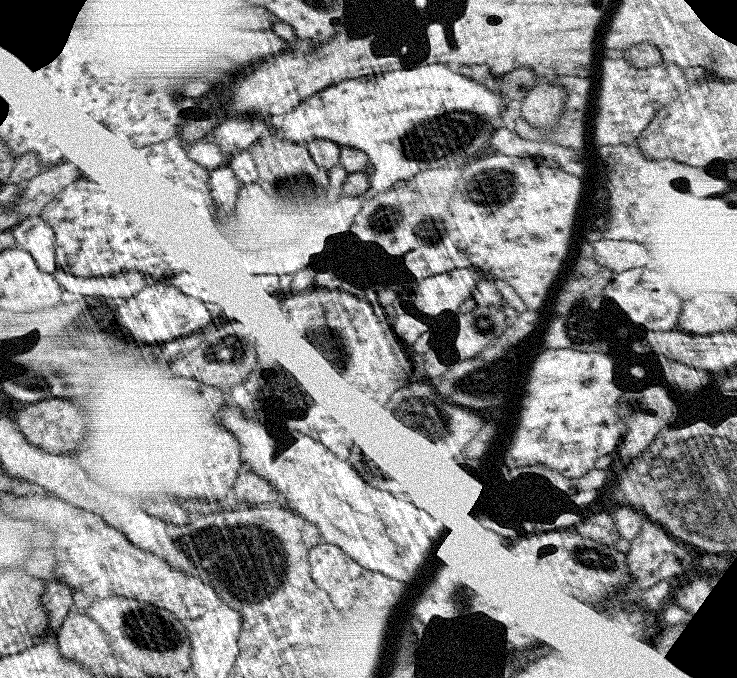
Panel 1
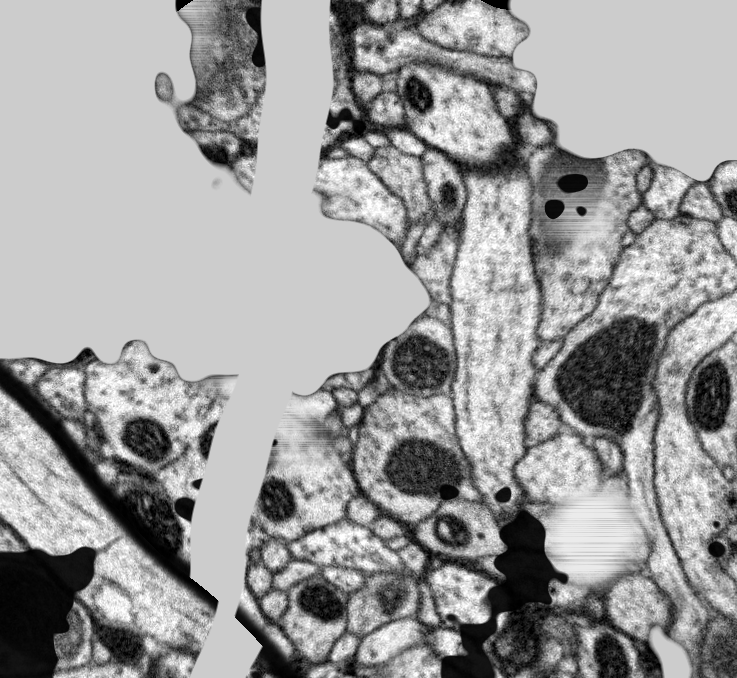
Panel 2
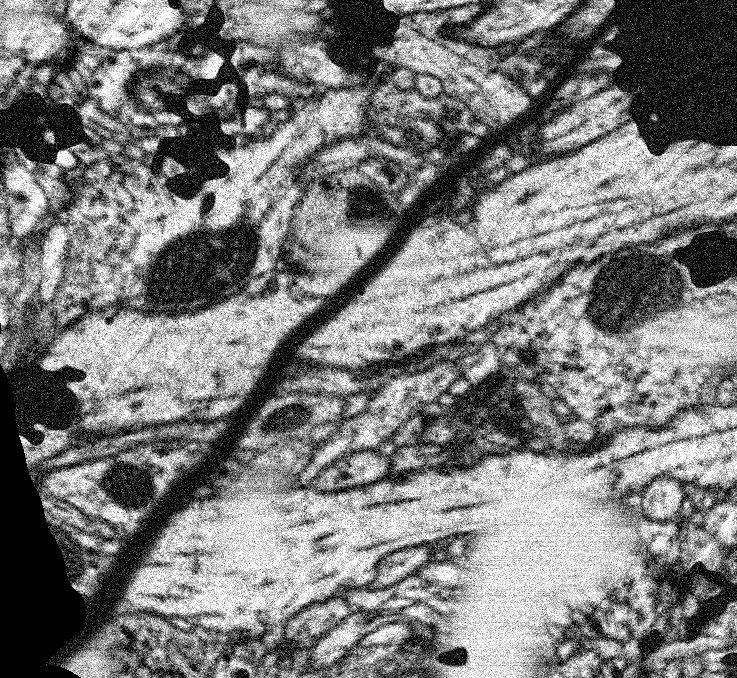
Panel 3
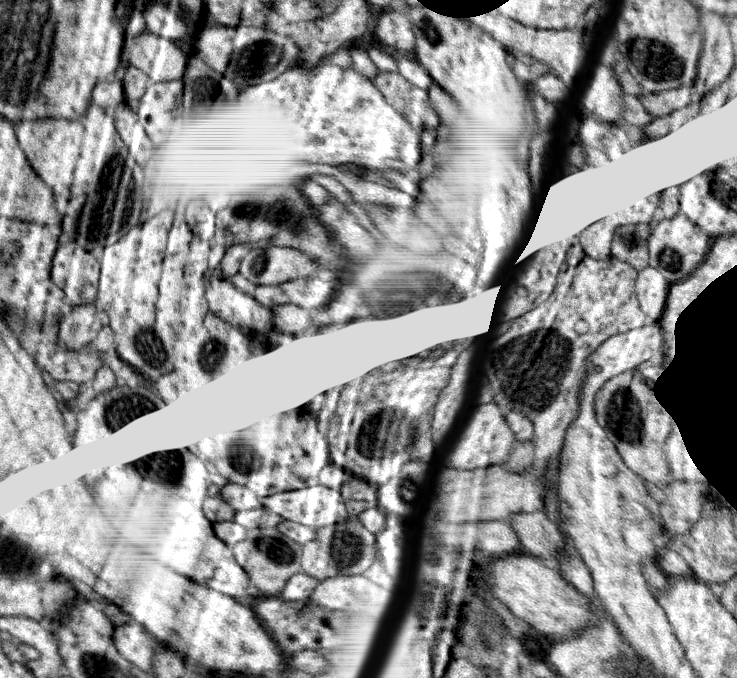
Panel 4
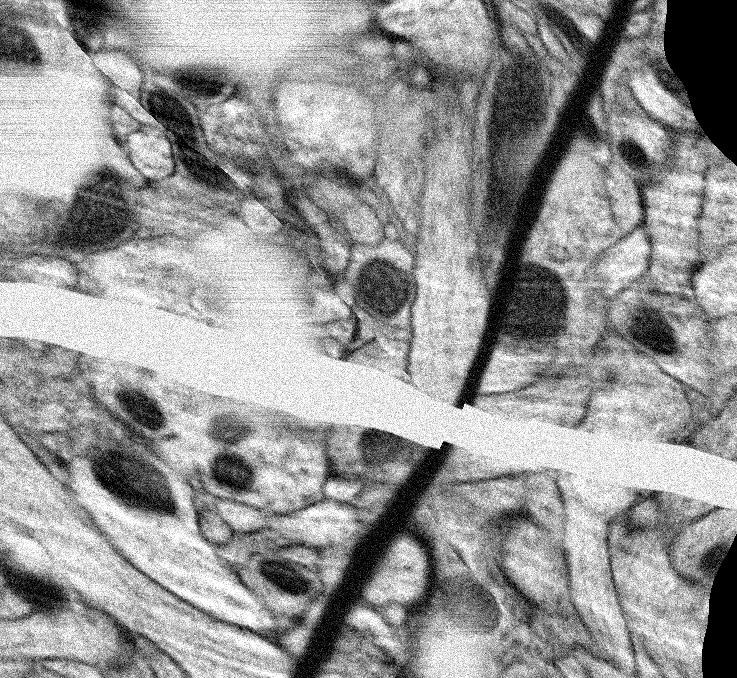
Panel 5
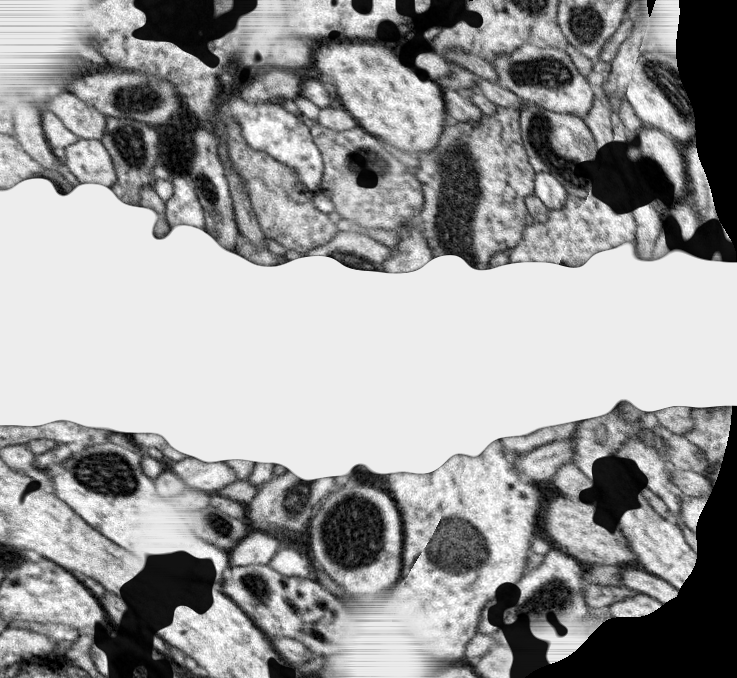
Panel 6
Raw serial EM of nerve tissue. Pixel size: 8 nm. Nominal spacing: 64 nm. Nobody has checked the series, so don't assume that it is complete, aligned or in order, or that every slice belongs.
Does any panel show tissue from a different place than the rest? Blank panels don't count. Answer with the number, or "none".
3

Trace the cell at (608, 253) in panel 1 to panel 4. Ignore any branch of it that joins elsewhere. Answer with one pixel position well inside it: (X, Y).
(144, 150)

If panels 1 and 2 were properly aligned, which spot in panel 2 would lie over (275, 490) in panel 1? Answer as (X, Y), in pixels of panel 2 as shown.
(523, 411)

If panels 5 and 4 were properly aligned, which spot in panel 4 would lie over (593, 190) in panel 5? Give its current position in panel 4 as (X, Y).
(628, 287)

